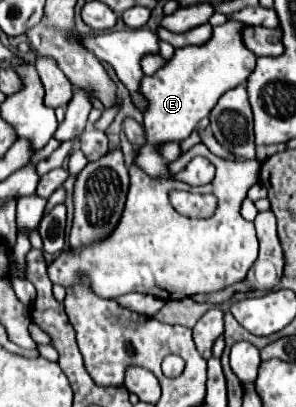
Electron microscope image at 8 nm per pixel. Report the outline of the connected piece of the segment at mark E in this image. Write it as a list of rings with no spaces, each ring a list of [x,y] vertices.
[[[227,21],[219,27],[213,27],[213,35],[207,43],[175,49],[173,57],[155,75],[141,79],[139,95],[147,101],[147,107],[143,111],[143,129],[147,143],[141,147],[135,163],[151,177],[167,175],[167,163],[155,151],[155,147],[165,141],[187,139],[197,123],[211,113],[219,97],[235,85],[243,85],[255,69],[257,57],[251,55],[243,41],[239,41],[239,29],[241,23],[237,21]]]

